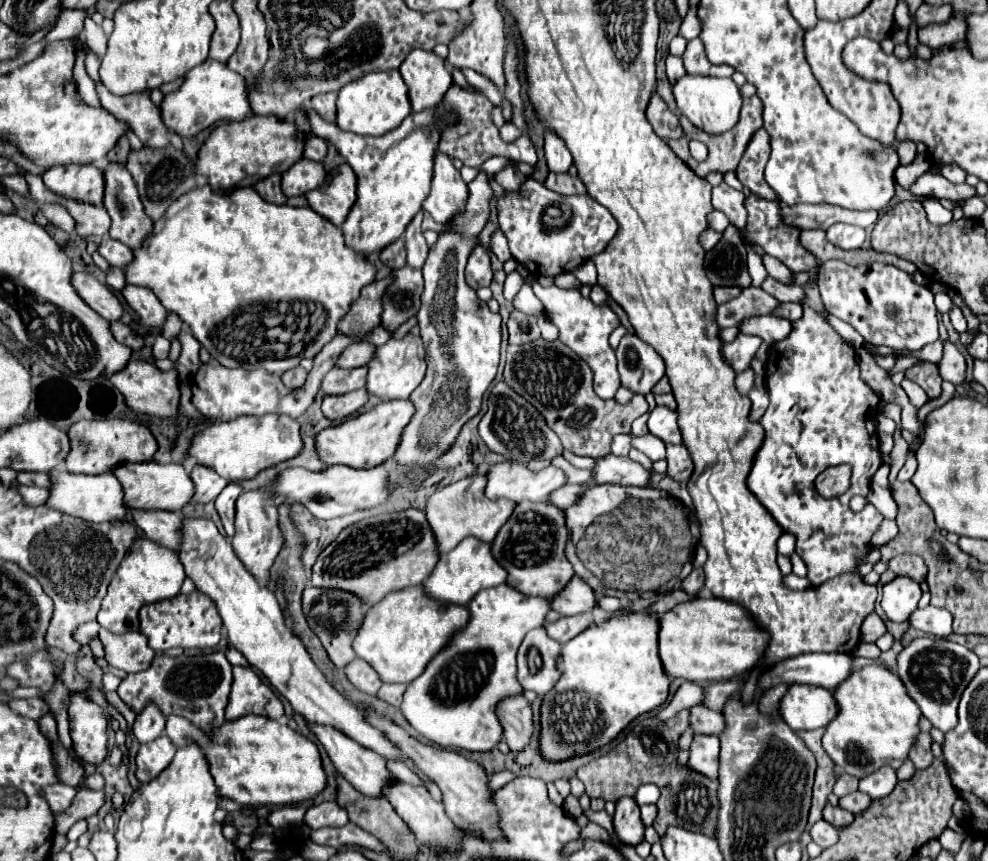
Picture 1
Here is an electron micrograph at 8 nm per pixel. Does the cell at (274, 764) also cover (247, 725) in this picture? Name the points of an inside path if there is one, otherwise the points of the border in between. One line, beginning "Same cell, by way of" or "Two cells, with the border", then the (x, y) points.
Same cell, by way of (274, 749), (241, 733)

